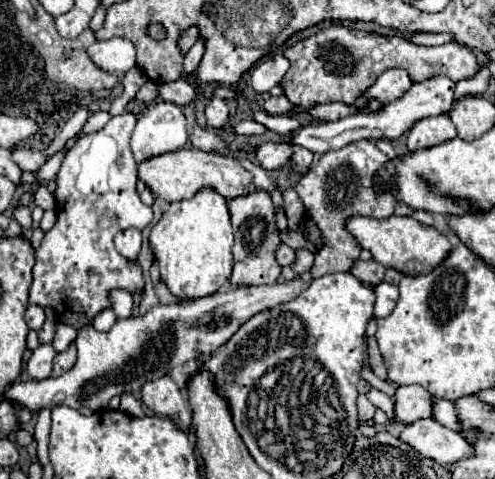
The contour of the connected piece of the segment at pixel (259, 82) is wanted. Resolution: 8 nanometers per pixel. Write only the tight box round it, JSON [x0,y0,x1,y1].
[252,53,290,93]

